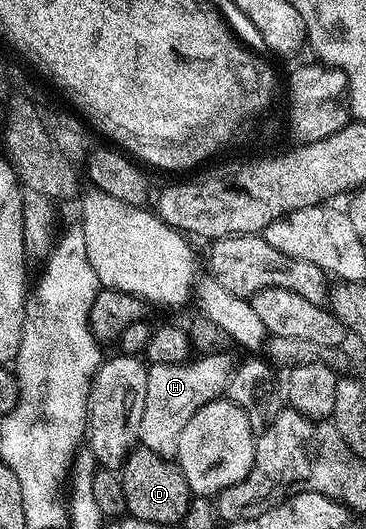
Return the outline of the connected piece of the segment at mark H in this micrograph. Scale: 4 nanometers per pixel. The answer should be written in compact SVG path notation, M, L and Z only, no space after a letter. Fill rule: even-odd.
M229 353L202 355L179 365L152 364L147 373L147 405L143 408L143 422L139 425L140 446L151 449L151 453L159 453L163 459L176 460L179 437L187 421L191 421L203 405L226 394L235 370L231 356Z

